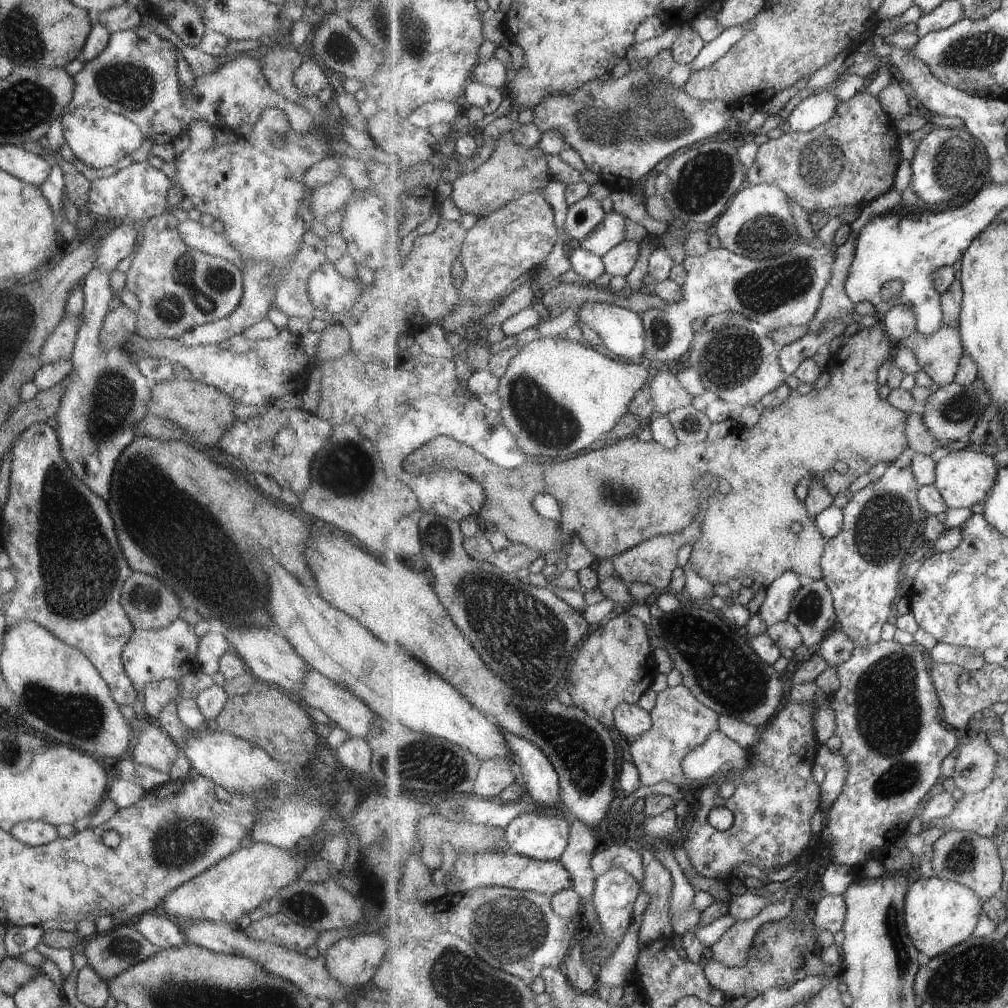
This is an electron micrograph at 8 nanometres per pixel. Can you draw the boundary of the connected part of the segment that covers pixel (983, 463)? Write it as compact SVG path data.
M965 447L957 452L949 453L936 463L936 480L934 486L939 488L945 503L950 508L971 508L977 503L985 503L991 488L995 486L999 464L992 455L981 453L973 448Z

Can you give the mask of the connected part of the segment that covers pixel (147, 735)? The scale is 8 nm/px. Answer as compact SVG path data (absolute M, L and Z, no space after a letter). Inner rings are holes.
M148 720L137 734L137 742L130 756L136 764L159 772L166 778L178 752L179 748L168 735L153 720Z

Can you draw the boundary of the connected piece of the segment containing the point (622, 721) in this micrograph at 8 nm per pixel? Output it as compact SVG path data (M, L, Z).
M619 704L614 713L614 720L617 730L625 734L625 742L628 743L649 733L653 727L650 712L633 704Z

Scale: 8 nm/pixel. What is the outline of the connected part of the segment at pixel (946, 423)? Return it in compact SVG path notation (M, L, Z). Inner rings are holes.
M977 378L973 384L963 386L954 381L952 384L940 387L925 401L924 409L921 411L923 420L933 438L937 438L943 444L969 439L971 432L977 425L977 420L985 412L987 406L993 403L989 390L985 388L983 380Z

